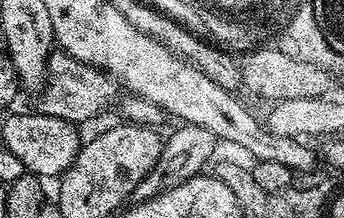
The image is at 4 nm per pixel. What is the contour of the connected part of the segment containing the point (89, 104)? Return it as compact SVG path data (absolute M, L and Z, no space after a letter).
M55 49L49 55L46 79L42 93L37 101L36 112L45 116L59 117L74 125L95 118L103 112L117 95L118 82L105 71L89 66L85 62L76 61L65 51Z

